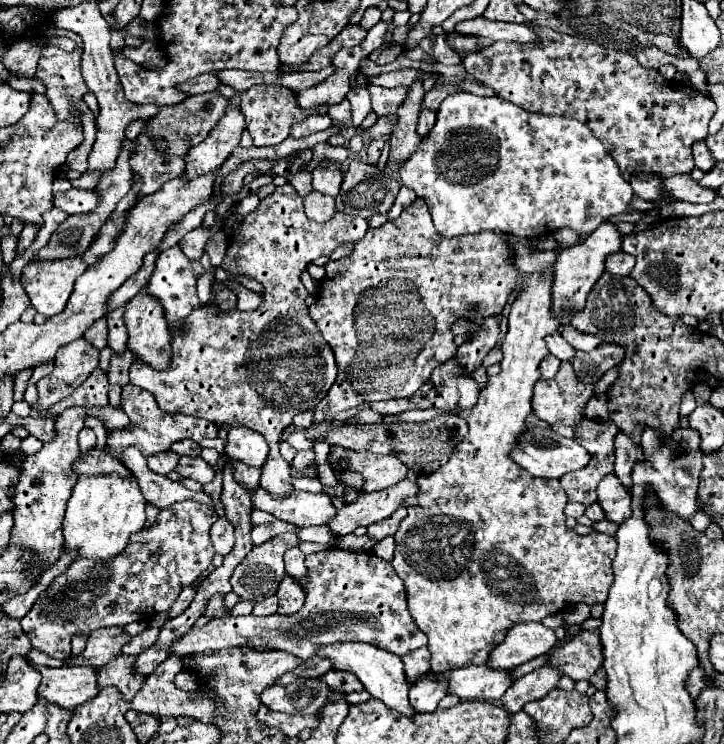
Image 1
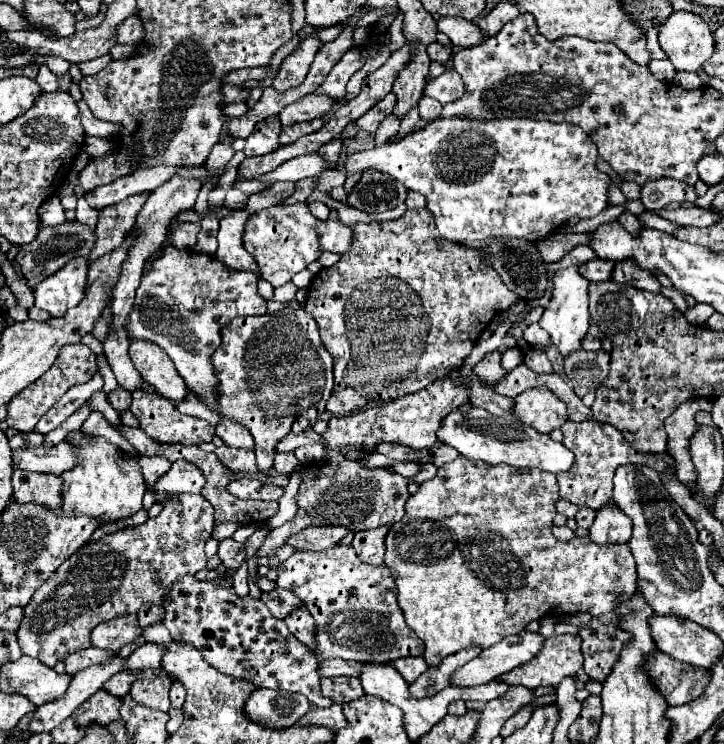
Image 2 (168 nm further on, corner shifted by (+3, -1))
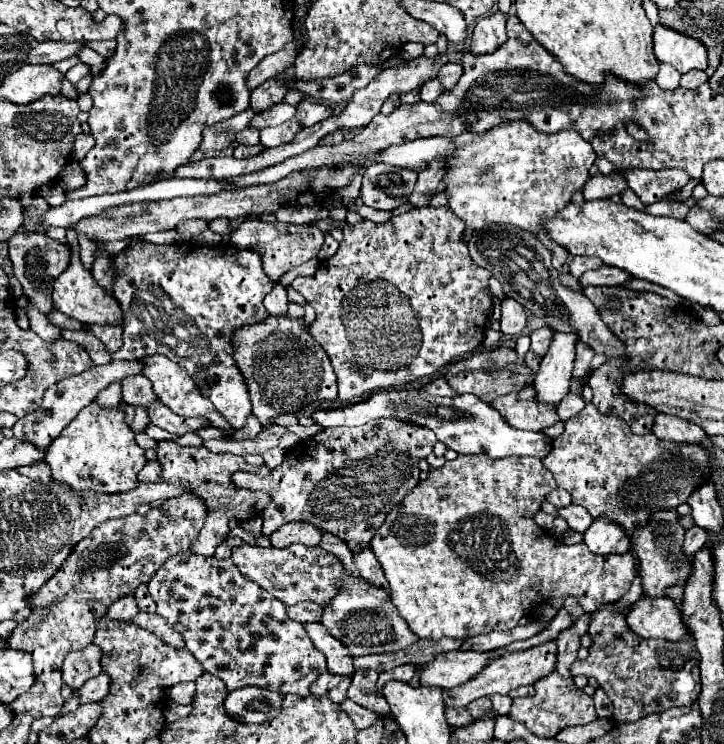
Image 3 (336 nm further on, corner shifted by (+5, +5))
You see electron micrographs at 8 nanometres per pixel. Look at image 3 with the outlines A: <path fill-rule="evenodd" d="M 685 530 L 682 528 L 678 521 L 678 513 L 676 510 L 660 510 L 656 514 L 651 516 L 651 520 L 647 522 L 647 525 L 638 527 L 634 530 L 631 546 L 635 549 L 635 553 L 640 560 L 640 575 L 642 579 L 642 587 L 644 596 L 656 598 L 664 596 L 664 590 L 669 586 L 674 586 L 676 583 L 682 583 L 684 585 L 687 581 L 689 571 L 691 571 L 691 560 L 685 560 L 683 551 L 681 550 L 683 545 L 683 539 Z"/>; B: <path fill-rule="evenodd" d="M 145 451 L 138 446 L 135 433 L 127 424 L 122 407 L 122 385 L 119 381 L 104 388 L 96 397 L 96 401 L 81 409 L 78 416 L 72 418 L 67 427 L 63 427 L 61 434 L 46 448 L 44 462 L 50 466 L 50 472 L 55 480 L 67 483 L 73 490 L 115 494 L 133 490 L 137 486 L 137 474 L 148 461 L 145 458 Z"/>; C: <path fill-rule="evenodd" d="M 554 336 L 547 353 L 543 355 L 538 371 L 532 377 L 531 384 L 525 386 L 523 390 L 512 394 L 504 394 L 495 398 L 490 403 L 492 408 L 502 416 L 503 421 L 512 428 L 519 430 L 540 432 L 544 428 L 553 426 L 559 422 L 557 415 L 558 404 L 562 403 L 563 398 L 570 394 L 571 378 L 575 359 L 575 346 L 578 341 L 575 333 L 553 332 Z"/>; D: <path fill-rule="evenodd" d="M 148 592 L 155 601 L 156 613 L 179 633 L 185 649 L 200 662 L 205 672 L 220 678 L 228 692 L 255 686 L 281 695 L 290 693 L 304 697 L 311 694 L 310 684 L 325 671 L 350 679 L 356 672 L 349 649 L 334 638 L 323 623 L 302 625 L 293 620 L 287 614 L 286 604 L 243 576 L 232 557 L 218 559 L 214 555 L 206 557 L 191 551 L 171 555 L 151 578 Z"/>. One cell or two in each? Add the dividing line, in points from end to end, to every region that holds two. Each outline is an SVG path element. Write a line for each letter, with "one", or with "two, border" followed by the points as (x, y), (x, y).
A: one
B: two, border (95, 401), (105, 407), (121, 405)
C: two, border (531, 384), (535, 393), (534, 397), (538, 401), (556, 407)
D: two, border (304, 625), (303, 627), (308, 637), (325, 657), (327, 670)

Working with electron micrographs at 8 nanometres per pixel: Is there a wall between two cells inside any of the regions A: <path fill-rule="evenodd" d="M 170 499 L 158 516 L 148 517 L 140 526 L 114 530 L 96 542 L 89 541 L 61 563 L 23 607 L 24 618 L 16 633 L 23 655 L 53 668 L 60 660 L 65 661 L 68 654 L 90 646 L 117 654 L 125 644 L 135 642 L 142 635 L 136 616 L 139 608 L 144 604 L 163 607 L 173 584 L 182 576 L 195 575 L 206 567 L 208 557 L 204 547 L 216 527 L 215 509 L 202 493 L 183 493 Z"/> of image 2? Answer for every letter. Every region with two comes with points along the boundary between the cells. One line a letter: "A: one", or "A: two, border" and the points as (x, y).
A: two, border (135, 615), (117, 615), (99, 623), (90, 632), (90, 645)

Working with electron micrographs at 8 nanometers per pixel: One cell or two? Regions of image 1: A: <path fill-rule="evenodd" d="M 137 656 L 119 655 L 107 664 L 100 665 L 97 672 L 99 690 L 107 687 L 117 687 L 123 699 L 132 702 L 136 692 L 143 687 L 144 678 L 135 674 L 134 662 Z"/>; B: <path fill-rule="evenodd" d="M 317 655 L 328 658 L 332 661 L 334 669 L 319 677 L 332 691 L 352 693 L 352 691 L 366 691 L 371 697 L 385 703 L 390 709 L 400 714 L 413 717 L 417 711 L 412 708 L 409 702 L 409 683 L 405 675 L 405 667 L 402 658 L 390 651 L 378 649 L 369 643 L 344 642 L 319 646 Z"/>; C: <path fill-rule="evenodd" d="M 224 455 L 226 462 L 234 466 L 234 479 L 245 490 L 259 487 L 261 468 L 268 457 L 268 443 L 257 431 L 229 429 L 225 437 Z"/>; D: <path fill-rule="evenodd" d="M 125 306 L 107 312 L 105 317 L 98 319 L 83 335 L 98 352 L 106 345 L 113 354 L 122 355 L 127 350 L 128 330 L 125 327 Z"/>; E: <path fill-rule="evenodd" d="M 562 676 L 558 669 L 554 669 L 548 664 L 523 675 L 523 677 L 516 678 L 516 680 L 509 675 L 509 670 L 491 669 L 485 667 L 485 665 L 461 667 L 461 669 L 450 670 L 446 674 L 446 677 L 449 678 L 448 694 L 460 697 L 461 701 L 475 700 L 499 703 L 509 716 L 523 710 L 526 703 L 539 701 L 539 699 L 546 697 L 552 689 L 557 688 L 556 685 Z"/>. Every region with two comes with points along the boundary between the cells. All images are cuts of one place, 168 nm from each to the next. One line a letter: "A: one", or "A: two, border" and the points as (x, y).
A: one
B: two, border (334, 669), (348, 670), (365, 688)
C: two, border (225, 453), (242, 462), (259, 469)
D: two, border (105, 315), (107, 330), (107, 344)
E: two, border (514, 680), (498, 699), (499, 702)

